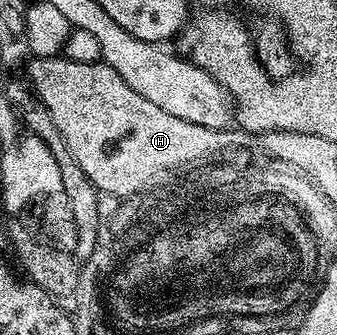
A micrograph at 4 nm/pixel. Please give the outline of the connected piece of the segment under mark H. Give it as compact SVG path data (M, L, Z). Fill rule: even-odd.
M33 56L30 61L24 73L31 90L49 111L70 155L101 194L116 196L119 199L136 195L147 188L151 184L150 181L165 176L170 167L184 165L186 161L211 155L211 152L227 145L251 146L271 160L295 164L304 171L308 171L313 164L314 139L318 138L315 134L284 130L251 133L239 127L216 129L202 126L163 111L143 95L133 91L127 83L124 83L124 79L103 61L76 62L59 56Z

